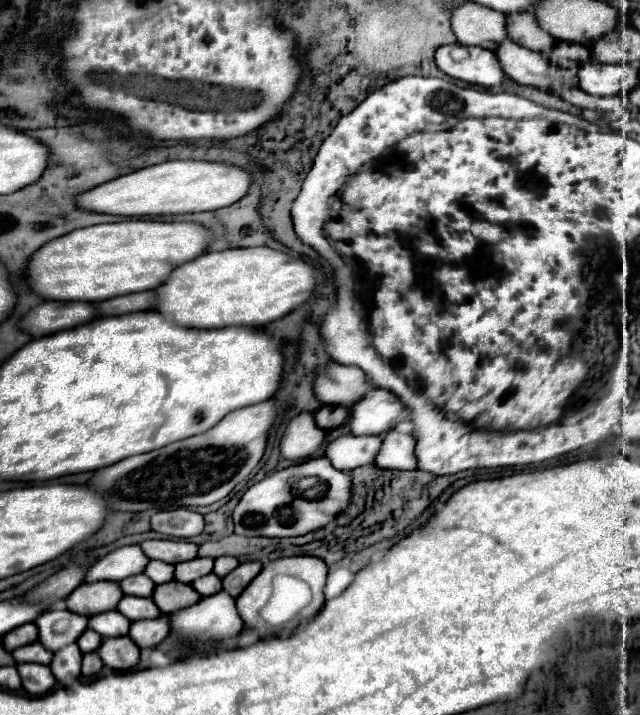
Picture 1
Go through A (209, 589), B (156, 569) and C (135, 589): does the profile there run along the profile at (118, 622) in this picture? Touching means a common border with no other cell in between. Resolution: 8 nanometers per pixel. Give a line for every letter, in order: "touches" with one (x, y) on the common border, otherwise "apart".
A: apart
B: apart
C: apart

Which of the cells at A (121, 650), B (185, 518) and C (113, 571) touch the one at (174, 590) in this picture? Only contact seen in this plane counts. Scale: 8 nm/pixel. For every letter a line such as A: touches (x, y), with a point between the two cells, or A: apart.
A: apart
B: apart
C: apart

